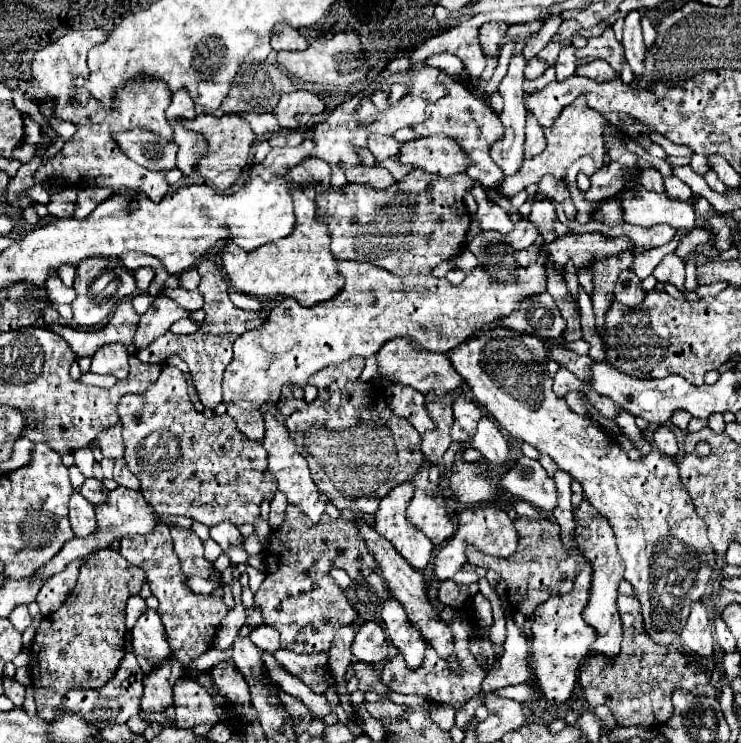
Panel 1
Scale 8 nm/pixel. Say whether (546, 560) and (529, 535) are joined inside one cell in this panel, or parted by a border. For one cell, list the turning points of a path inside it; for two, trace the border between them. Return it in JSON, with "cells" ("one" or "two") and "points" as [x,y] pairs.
{"cells":"one","points":[[535,551]]}

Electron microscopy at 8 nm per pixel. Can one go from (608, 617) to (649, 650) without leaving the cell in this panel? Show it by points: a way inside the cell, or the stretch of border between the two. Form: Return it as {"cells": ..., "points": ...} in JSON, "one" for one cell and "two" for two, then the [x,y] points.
{"cells":"two","points":[[592,656],[614,659],[614,656],[620,653],[624,633],[617,601],[621,595]]}

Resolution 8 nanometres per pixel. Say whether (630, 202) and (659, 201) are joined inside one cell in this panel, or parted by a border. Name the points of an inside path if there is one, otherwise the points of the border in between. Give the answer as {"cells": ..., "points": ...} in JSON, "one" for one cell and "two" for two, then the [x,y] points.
{"cells":"one","points":[[644,204]]}

